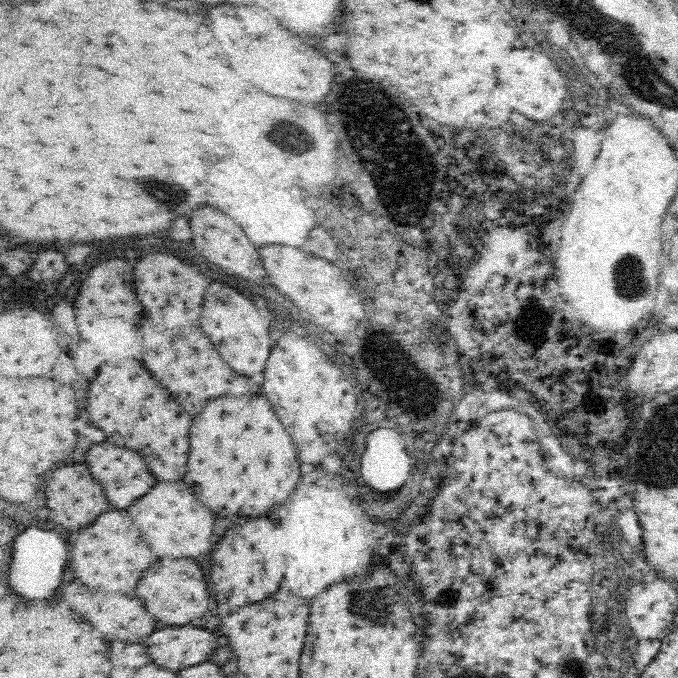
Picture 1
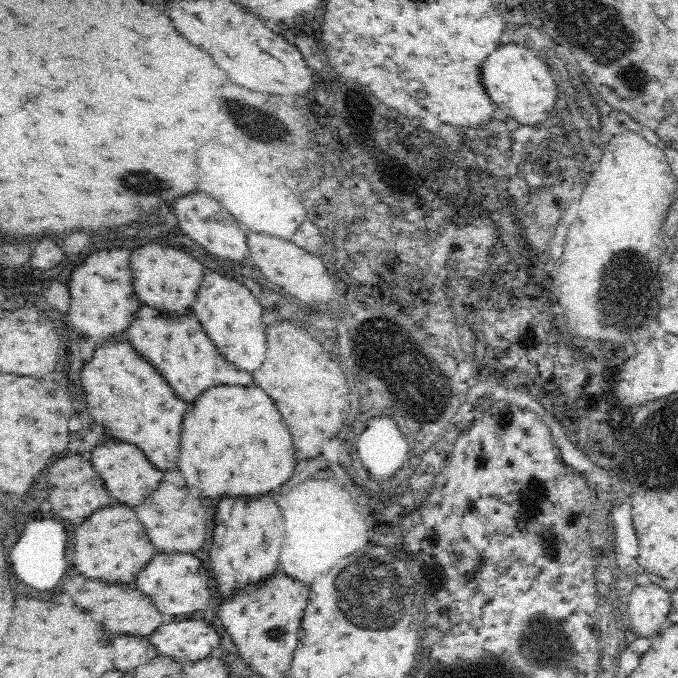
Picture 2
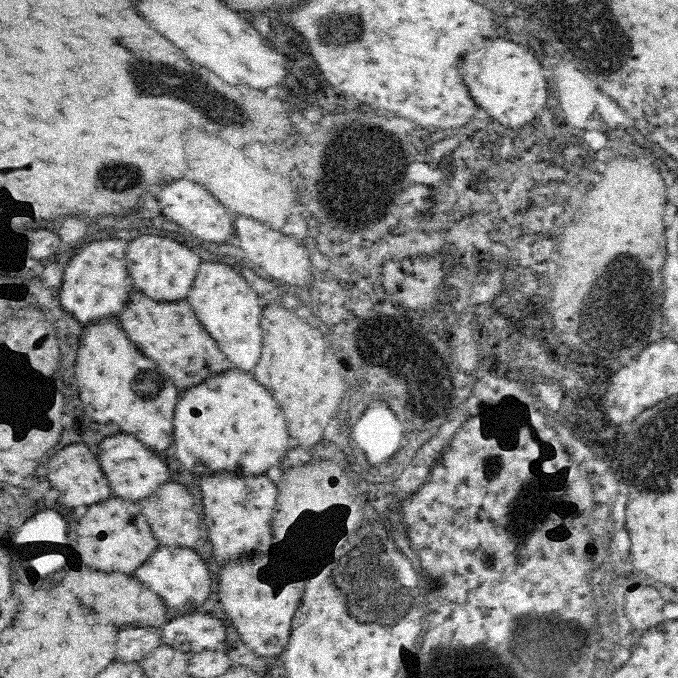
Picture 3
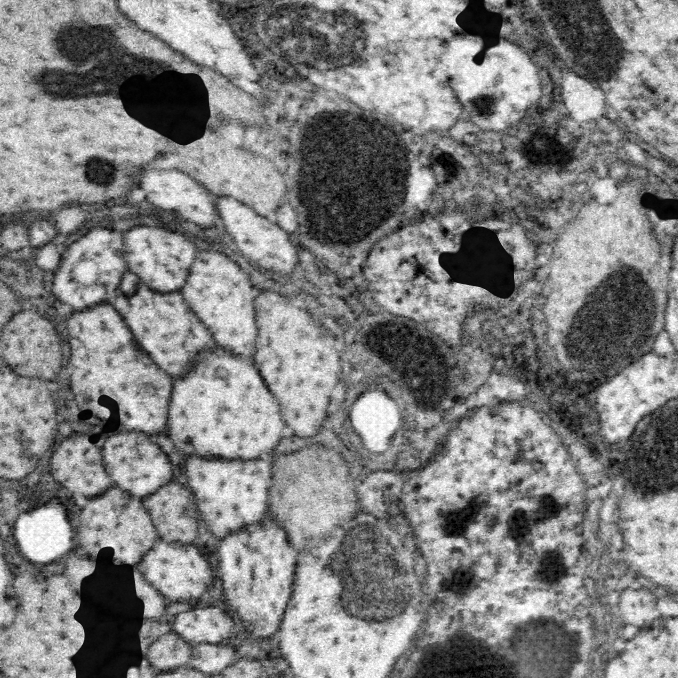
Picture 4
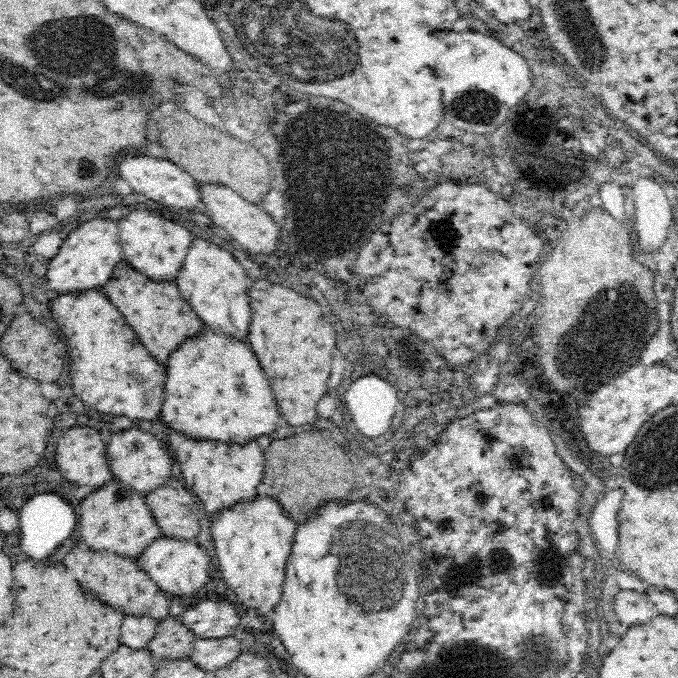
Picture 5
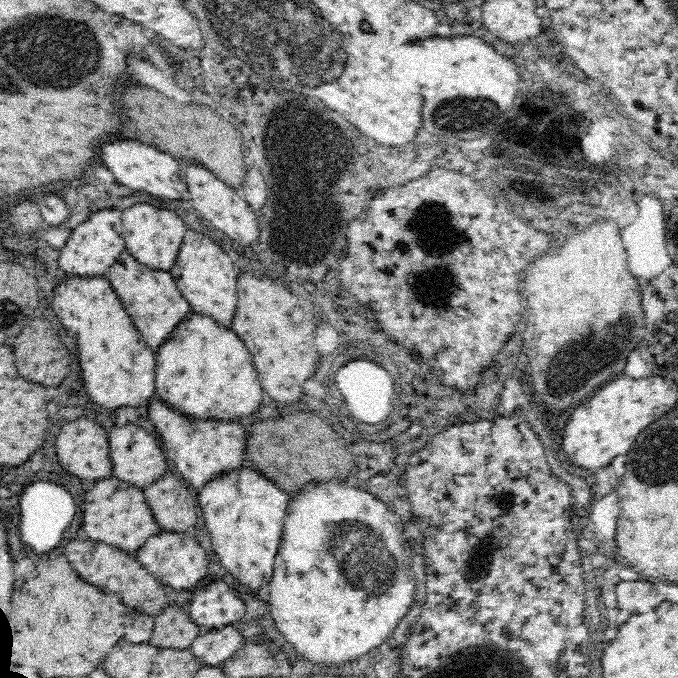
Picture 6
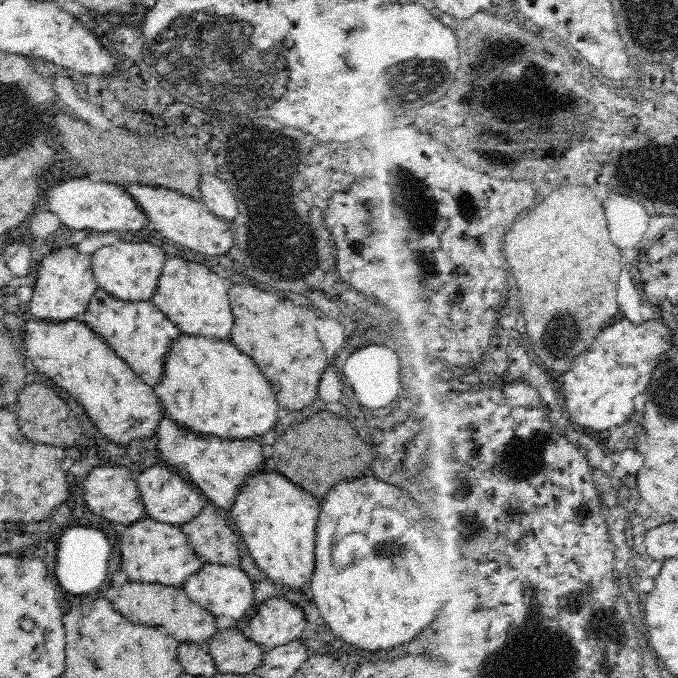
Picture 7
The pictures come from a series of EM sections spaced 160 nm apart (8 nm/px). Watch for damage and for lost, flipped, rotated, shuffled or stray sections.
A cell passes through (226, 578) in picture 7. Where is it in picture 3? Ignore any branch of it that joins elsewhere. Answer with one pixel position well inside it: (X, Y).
(179, 576)

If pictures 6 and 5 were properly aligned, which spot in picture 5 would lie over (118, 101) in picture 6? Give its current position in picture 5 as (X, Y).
(121, 101)

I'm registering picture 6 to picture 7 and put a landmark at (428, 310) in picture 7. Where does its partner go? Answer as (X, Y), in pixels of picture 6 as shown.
(429, 337)

